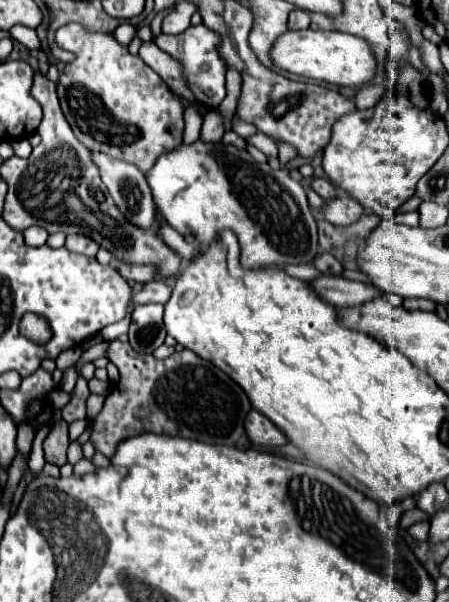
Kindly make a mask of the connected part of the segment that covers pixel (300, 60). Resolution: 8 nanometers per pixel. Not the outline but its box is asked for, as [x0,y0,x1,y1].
[269,31,375,87]

